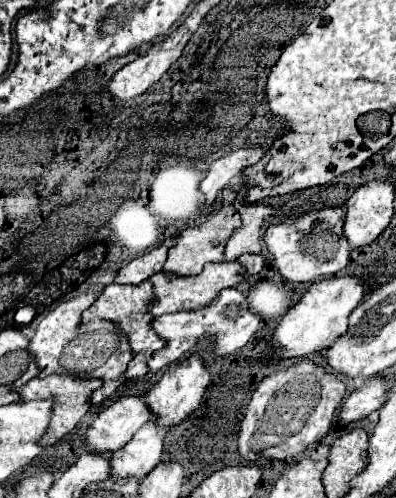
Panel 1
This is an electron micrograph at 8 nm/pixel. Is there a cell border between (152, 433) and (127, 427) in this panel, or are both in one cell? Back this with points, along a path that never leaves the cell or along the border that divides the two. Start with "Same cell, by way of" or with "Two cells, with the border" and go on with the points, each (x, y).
Two cells, with the border (107, 454), (123, 448), (134, 437), (134, 434), (152, 418)

